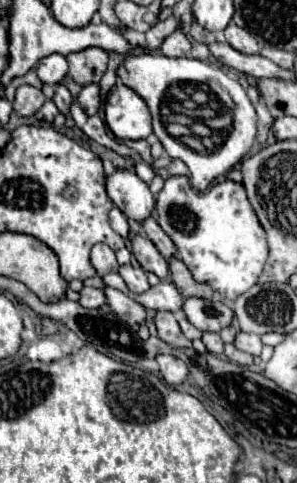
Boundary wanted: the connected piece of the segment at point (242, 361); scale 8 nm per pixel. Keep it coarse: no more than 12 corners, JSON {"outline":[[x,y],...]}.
{"outline":[[226,344],[224,354],[230,362],[250,366],[254,356]]}

